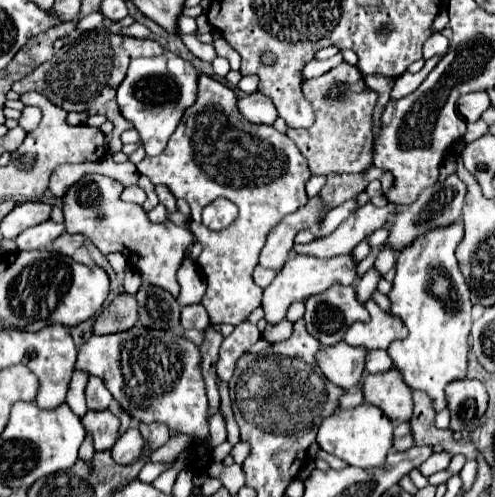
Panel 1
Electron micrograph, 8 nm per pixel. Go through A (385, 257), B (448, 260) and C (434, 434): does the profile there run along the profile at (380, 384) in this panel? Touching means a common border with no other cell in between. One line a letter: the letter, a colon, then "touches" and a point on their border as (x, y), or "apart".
A: apart
B: touches (403, 378)
C: touches (412, 406)

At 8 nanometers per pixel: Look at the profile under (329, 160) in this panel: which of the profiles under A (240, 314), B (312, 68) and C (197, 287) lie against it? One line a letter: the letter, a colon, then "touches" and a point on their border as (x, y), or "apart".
A: touches (300, 152)
B: touches (324, 72)
C: apart

